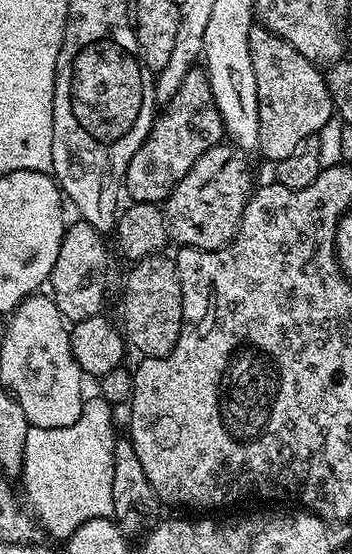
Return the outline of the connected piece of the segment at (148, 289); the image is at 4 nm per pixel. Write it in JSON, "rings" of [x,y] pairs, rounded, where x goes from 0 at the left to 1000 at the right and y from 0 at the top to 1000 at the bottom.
{"rings":[[[432,462],[395,466],[386,480],[361,495],[361,511],[349,516],[349,574],[361,583],[347,583],[344,596],[358,616],[384,632],[398,632],[398,641],[423,646],[463,646],[497,625],[509,594],[520,583],[520,529],[509,511],[509,495],[497,487],[494,471],[483,464]]]}

